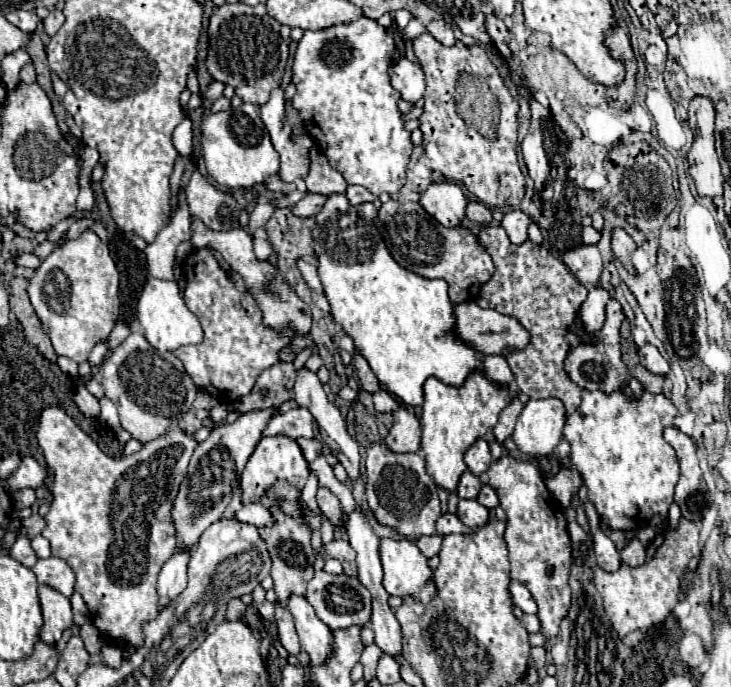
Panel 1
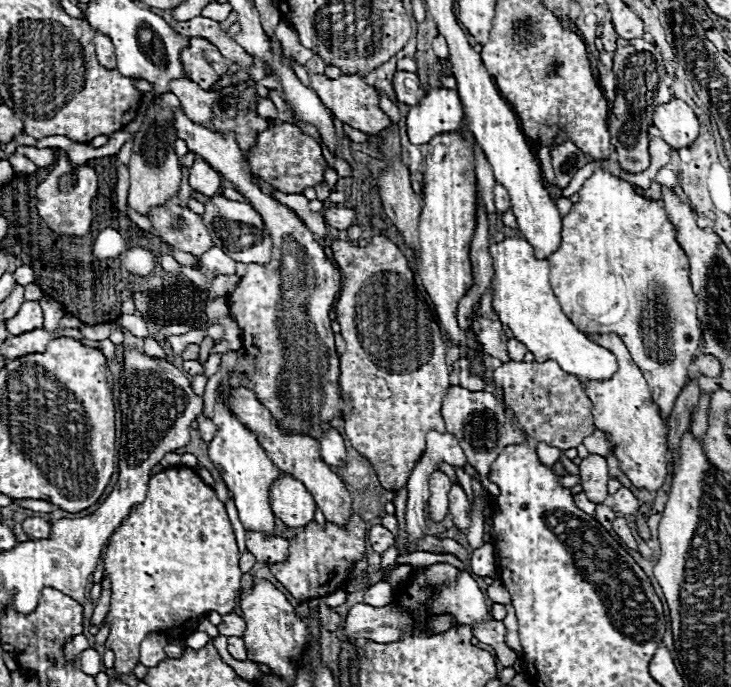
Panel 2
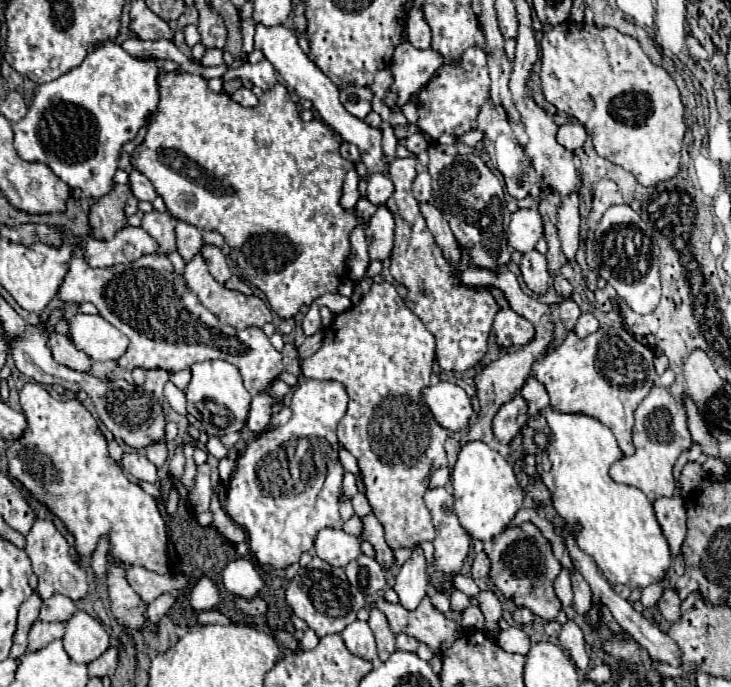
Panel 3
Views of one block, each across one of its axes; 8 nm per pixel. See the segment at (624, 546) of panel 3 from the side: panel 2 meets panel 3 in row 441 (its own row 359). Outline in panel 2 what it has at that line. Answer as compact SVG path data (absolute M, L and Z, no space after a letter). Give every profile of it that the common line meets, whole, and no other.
M524 238L492 242L490 256L496 270L492 280L492 308L500 322L514 332L514 338L534 354L536 362L554 360L562 370L580 380L606 380L616 372L614 354L588 340L562 312L548 282L548 260L536 260L532 246Z

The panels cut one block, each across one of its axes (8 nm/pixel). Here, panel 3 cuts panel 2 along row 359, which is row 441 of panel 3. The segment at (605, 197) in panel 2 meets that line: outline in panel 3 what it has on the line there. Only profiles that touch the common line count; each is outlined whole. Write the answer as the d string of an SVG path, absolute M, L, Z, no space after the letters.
M654 384L650 394L638 404L634 418L636 418L636 422L634 422L634 428L632 428L632 442L634 442L636 452L632 456L622 456L618 462L614 462L614 466L610 466L610 478L618 484L628 484L628 486L642 490L646 494L648 502L654 502L662 496L674 496L674 490L676 490L676 480L672 476L674 462L678 460L678 456L684 450L690 450L690 446L692 446L692 438L690 438L690 432L688 432L688 426L686 426L684 406L680 404L678 398L674 398L668 392L668 388Z

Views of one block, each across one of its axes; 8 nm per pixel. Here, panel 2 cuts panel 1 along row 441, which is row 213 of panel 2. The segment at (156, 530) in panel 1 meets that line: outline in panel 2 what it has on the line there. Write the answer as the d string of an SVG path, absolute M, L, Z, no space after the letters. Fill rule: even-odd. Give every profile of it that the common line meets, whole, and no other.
M58 156L50 174L36 188L38 214L54 234L66 234L66 236L86 234L94 218L90 202L96 194L96 188L98 188L98 180L96 180L94 168L74 166L72 162L66 160L66 156ZM166 202L166 206L152 210L150 220L168 246L180 248L194 256L202 256L214 246L206 224L190 208Z

